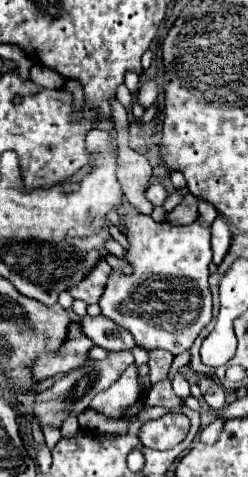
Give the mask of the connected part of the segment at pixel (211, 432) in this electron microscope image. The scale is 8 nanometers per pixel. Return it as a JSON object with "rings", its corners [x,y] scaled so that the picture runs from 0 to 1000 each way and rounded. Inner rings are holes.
{"rings":[[[895,878],[855,883],[839,895],[815,899],[815,908],[806,908],[806,925],[815,925],[815,929],[863,929],[863,925],[879,920],[879,908],[895,904],[895,895],[903,895],[903,883],[895,883]]]}

